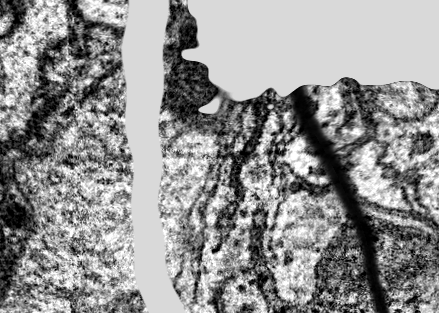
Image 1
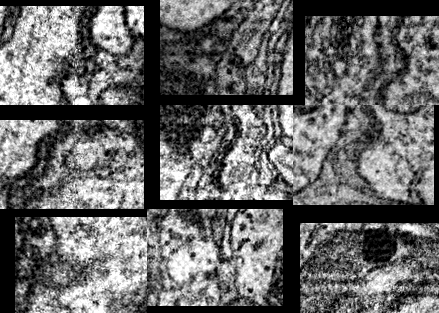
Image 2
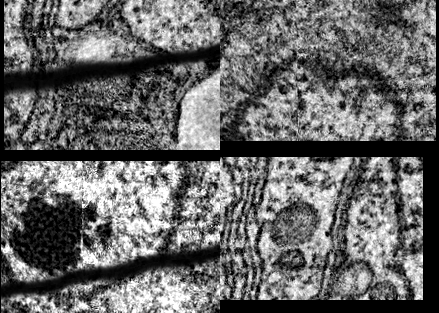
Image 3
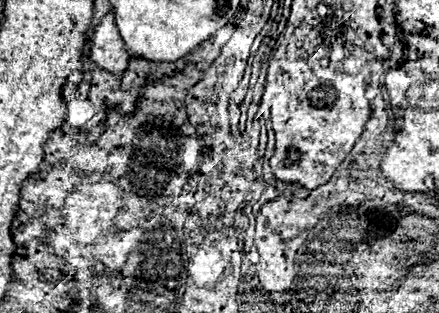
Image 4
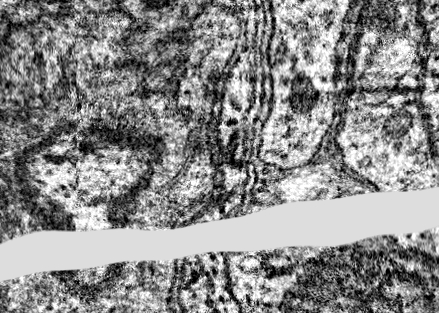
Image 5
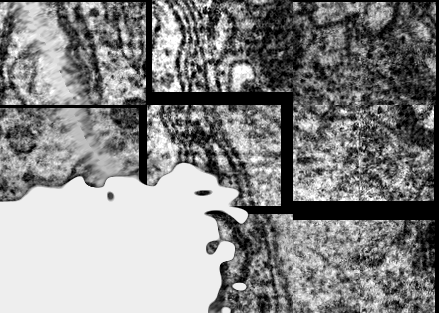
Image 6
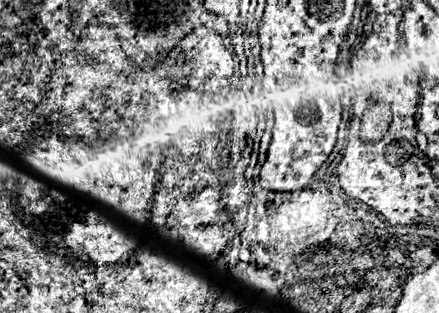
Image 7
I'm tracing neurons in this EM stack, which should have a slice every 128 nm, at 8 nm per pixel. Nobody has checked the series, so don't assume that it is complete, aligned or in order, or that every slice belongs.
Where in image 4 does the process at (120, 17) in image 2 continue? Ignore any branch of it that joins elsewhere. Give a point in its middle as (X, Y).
(108, 50)

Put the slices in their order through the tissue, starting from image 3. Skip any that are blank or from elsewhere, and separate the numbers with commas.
3, 7, 5, 6, 1, 2, 4

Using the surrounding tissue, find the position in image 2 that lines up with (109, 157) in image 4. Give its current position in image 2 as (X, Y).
(114, 164)

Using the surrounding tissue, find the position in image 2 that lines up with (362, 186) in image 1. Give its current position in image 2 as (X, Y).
(363, 177)

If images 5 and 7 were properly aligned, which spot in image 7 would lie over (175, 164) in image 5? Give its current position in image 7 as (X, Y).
(167, 205)

